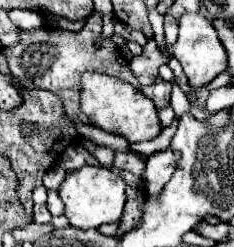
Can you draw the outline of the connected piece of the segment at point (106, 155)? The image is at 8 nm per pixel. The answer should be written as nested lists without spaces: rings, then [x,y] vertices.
[[[98,145],[93,150],[92,155],[99,161],[100,166],[111,169],[115,151],[108,146]]]

